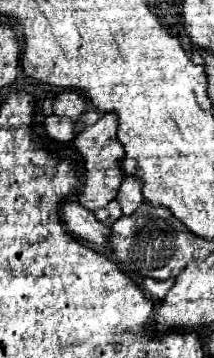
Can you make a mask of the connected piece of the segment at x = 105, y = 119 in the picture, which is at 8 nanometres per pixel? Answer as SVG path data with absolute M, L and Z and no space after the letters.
M103 114L95 124L87 126L85 130L81 130L73 138L73 146L83 156L85 170L87 170L85 188L83 188L83 194L79 194L79 202L87 210L99 210L107 202L111 202L117 196L117 190L119 190L119 186L123 182L121 158L125 158L125 152L123 152L121 142L117 142L115 130L117 130L117 114Z

